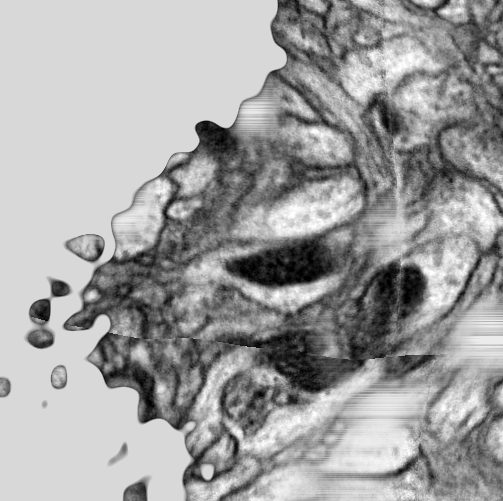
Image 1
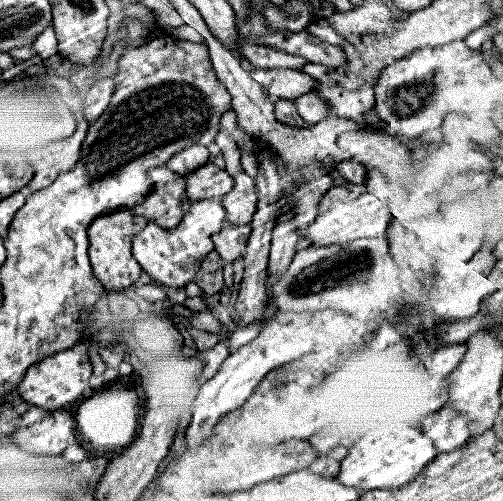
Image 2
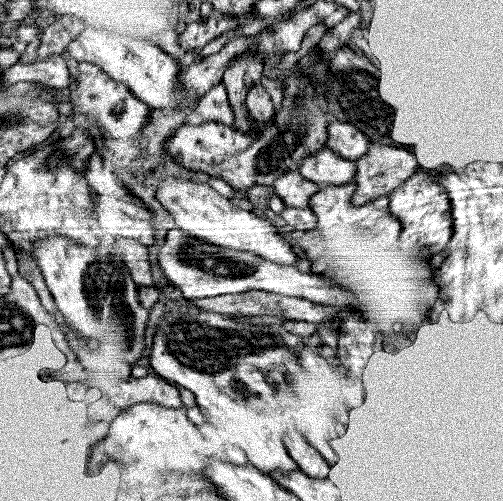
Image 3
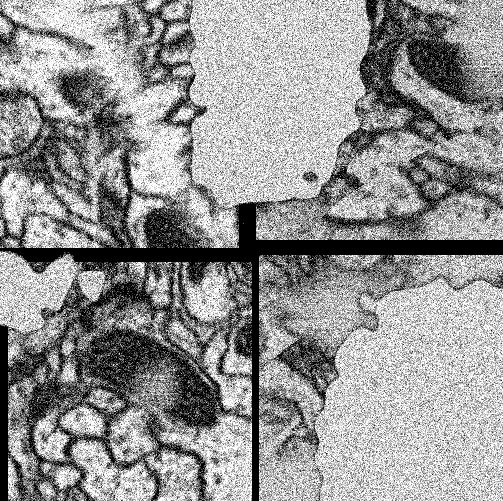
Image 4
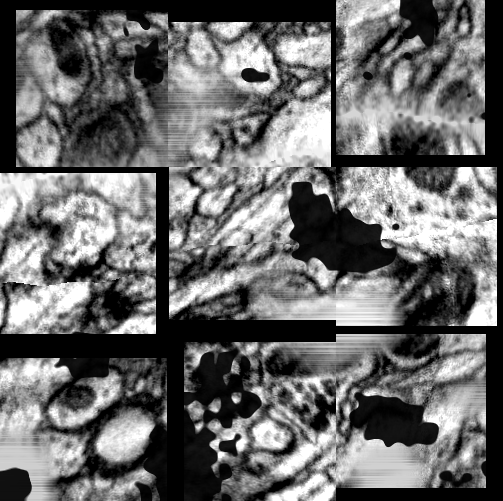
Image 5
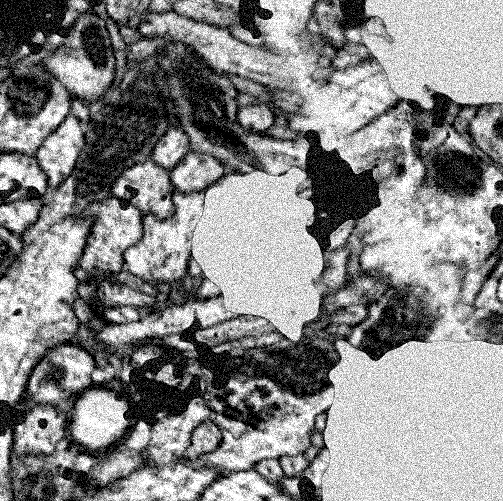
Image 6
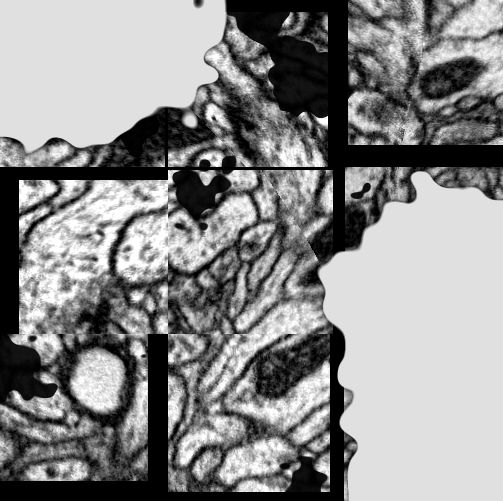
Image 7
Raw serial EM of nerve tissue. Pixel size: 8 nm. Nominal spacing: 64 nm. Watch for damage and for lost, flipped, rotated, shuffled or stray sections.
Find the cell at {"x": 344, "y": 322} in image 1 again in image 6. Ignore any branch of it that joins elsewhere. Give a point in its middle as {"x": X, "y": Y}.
{"x": 349, "y": 316}

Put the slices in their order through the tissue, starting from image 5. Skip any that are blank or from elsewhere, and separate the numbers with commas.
5, 6, 3, 1, 4, 2, 7

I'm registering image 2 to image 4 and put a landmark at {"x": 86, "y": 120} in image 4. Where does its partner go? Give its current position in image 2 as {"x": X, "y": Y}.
{"x": 397, "y": 133}

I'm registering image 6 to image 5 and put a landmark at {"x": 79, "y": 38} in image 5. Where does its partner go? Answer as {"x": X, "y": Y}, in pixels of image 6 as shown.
{"x": 112, "y": 39}

